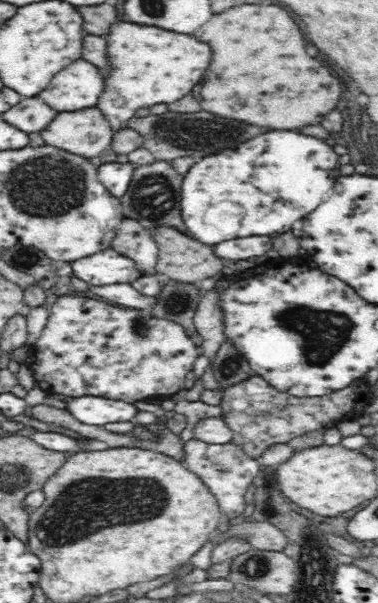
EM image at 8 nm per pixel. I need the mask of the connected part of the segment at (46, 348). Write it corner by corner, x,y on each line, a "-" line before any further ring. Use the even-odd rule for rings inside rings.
61,295
49,308
49,318
41,336
30,346
24,364
29,367
39,389
65,397
97,396
123,400
139,407
163,400
183,390
185,378
198,359
197,347
176,322
158,320
143,309
119,308
97,299

